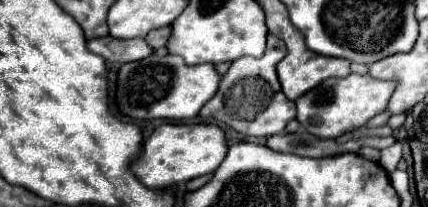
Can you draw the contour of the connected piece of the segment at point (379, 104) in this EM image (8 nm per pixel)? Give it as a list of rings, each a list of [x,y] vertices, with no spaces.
[[[351,73],[343,79],[325,79],[309,93],[301,95],[297,103],[297,121],[301,127],[319,137],[319,139],[335,139],[343,133],[349,133],[357,127],[363,127],[371,117],[383,113],[395,89],[395,81],[379,81],[371,75]]]

